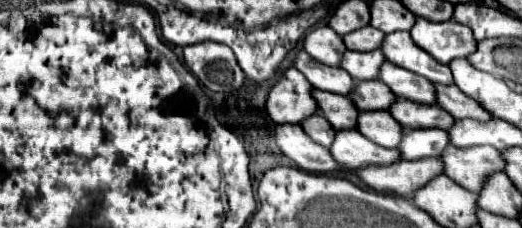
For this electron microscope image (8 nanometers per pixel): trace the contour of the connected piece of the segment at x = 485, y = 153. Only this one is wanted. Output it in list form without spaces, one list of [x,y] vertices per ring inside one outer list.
[[[451,147],[447,153],[443,153],[443,163],[445,175],[473,193],[479,193],[483,189],[483,181],[487,181],[491,173],[505,169],[505,159],[497,149],[491,147]]]

